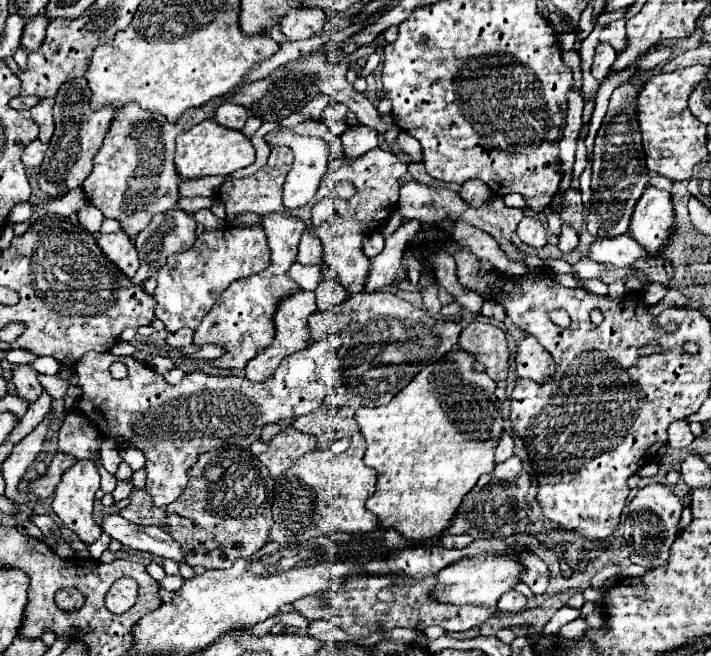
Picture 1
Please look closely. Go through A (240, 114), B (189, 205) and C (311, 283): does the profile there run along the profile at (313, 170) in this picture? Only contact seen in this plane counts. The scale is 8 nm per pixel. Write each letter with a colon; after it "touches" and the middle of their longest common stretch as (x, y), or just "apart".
A: apart
B: apart
C: apart

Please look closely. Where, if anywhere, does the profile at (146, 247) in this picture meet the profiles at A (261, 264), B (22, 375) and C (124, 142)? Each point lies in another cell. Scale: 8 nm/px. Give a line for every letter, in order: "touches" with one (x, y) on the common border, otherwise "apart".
A: touches (174, 253)
B: apart
C: touches (164, 211)

